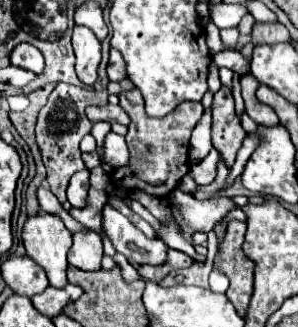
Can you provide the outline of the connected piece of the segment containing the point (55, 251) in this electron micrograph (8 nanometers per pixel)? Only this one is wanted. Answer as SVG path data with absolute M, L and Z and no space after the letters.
M39 212L27 218L23 226L23 244L27 256L43 266L49 284L61 288L67 284L67 252L71 246L71 232L65 228L57 214Z

